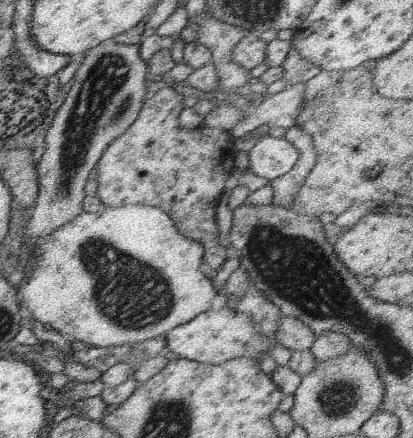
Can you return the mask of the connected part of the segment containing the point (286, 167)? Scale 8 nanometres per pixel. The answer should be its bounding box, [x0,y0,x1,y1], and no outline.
[248,135,298,182]

